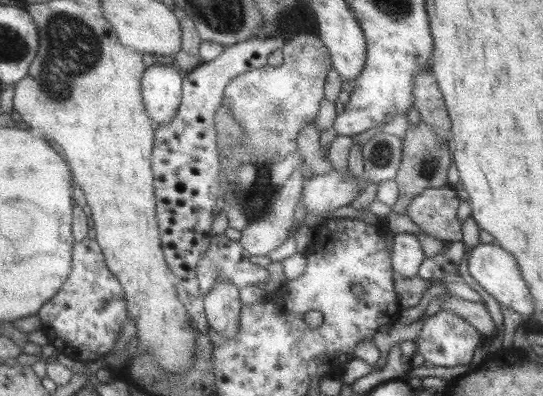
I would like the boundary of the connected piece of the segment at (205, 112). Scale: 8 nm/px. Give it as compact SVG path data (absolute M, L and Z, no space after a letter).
M281 30L271 37L250 39L227 45L217 58L201 62L182 78L181 102L175 116L154 128L151 148L151 172L153 173L153 195L155 215L161 242L161 253L167 270L171 271L178 298L183 301L191 324L198 332L208 332L202 294L195 279L195 267L207 250L212 238L211 223L213 206L219 194L220 162L216 148L215 111L222 100L225 85L231 78L259 68L267 62L267 56L277 48L281 49L290 38L287 30Z

